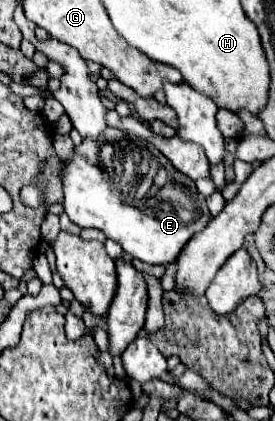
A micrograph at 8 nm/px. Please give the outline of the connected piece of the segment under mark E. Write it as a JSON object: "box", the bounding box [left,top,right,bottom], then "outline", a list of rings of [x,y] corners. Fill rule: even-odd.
{"box":[62,126,210,264],"outline":[[[112,126],[96,142],[100,152],[98,144],[90,144],[86,138],[74,148],[70,160],[62,160],[62,204],[68,218],[80,228],[102,230],[106,238],[118,242],[132,258],[148,264],[170,264],[184,244],[210,220],[204,196],[150,142]]]}

